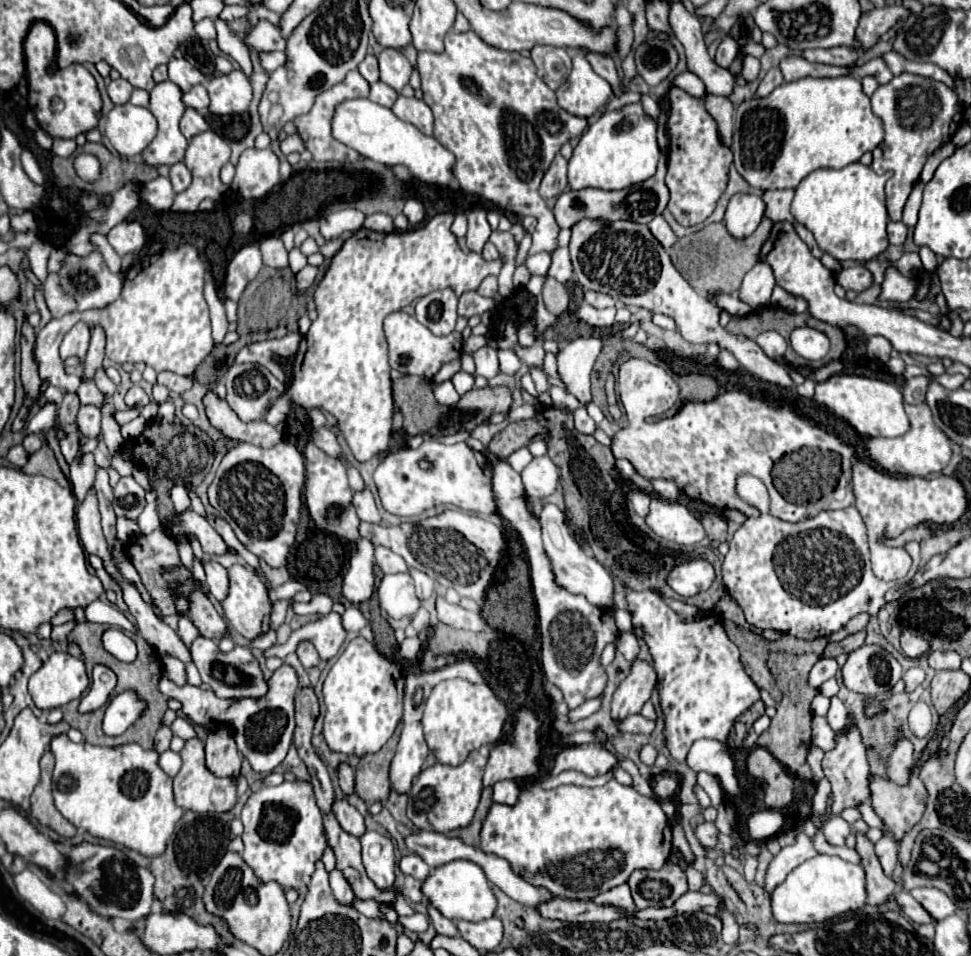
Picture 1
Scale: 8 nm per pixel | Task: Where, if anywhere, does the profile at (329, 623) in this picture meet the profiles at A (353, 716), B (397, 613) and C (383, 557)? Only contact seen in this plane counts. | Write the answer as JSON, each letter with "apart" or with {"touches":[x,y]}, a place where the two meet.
{"A":{"touches":[339,652]},"B":"apart","C":"apart"}

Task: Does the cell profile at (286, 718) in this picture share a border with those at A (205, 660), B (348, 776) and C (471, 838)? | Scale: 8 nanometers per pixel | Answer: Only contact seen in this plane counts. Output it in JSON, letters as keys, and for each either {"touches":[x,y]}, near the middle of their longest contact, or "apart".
{"A":{"touches":[240,698]},"B":"apart","C":"apart"}

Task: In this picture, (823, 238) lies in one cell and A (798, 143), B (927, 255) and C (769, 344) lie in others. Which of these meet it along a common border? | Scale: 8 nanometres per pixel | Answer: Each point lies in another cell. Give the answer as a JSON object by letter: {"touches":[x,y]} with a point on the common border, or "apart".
{"A":{"touches":[826,168]},"B":"apart","C":"apart"}

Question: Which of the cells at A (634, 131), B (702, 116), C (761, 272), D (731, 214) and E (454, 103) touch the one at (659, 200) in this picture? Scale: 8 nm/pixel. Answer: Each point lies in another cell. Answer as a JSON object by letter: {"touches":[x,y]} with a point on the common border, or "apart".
{"A":{"touches":[620,188]},"B":{"touches":[666,183]},"C":"apart","D":"apart","E":{"touches":[554,216]}}

